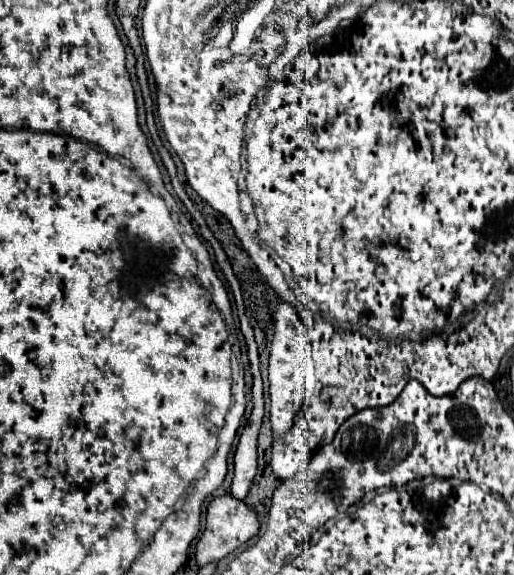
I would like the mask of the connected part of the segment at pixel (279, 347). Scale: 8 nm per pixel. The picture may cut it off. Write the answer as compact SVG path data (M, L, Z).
M286 302L278 304L274 330L276 330L276 334L274 334L274 342L272 342L272 348L270 348L270 366L268 366L270 400L272 400L270 420L272 420L274 436L280 438L286 430L290 430L290 426L294 422L294 416L298 414L298 410L302 406L302 400L304 400L304 374L306 374L306 364L312 358L312 348L310 348L306 328L304 328L302 320L298 318L296 310Z

